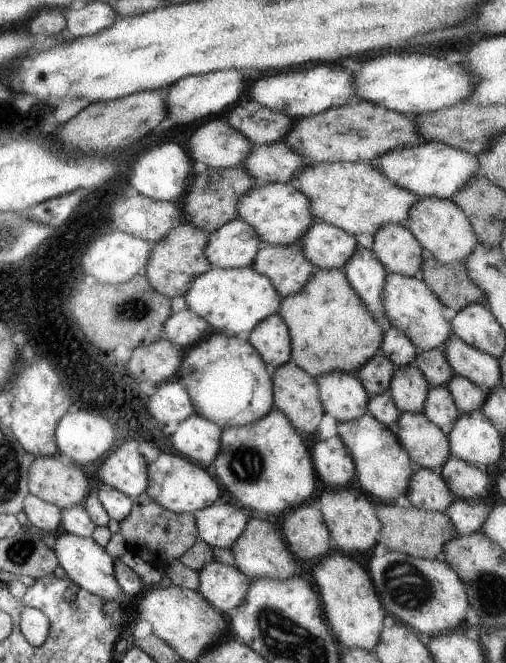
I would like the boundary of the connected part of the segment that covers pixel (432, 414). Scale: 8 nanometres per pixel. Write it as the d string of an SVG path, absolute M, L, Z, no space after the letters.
M446 387L432 388L428 392L423 414L446 436L452 431L460 416L459 409Z

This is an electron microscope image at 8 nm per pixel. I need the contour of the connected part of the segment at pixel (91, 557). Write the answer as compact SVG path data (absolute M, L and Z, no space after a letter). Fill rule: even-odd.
M60 531L56 534L56 547L54 550L59 565L66 571L67 578L76 586L81 587L83 590L90 592L92 595L98 596L102 601L117 602L120 607L118 612L122 612L125 605L132 606L128 603L126 594L123 593L117 579L115 578L115 560L108 555L104 547L100 547L92 538L80 537L71 533Z

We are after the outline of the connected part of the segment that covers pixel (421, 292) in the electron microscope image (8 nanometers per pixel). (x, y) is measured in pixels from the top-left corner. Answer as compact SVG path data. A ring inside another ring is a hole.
M388 273L384 288L385 312L390 326L402 332L414 344L417 355L430 349L443 349L453 336L451 322L442 314L444 304L420 278Z

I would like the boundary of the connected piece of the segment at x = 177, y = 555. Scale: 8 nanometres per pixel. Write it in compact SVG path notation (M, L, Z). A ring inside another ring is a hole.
M147 493L140 494L133 500L130 515L120 523L119 533L127 538L129 550L133 555L163 570L171 561L180 559L189 552L198 542L193 514L175 514L165 510Z

